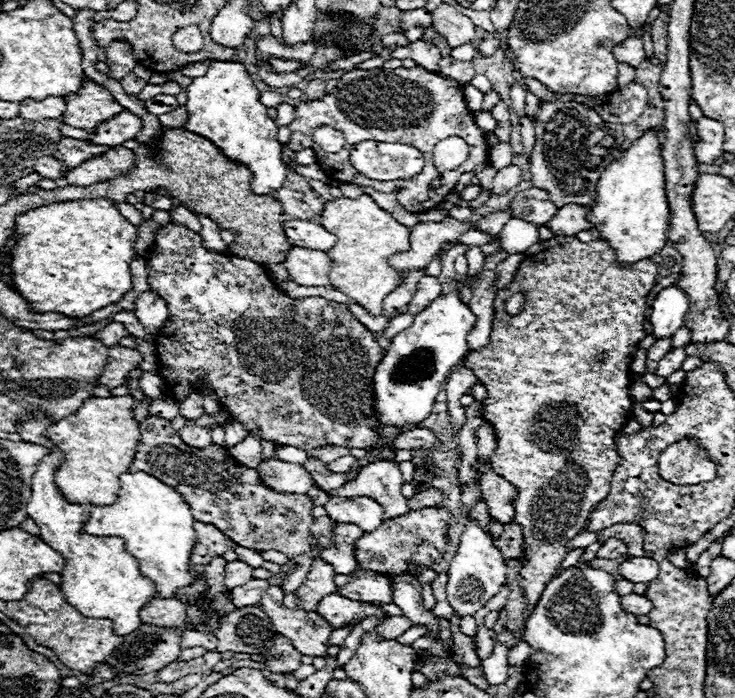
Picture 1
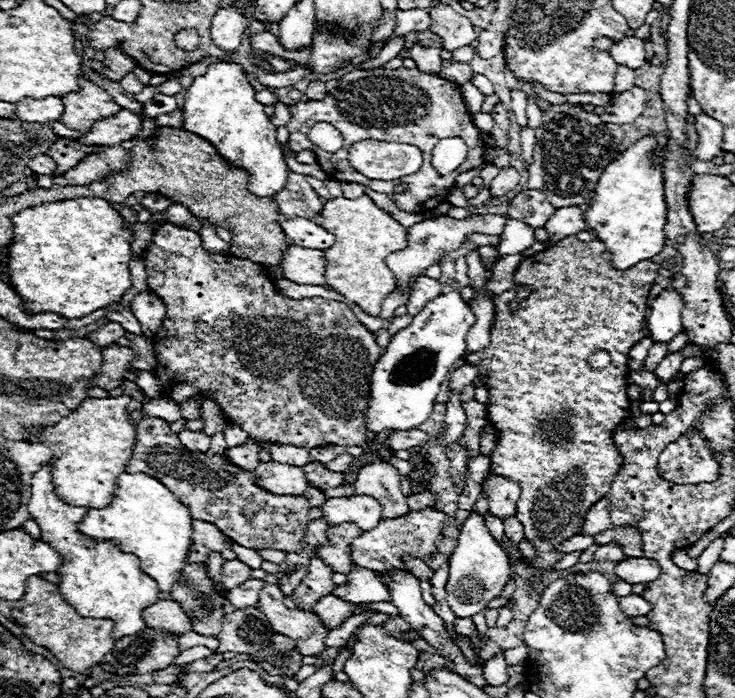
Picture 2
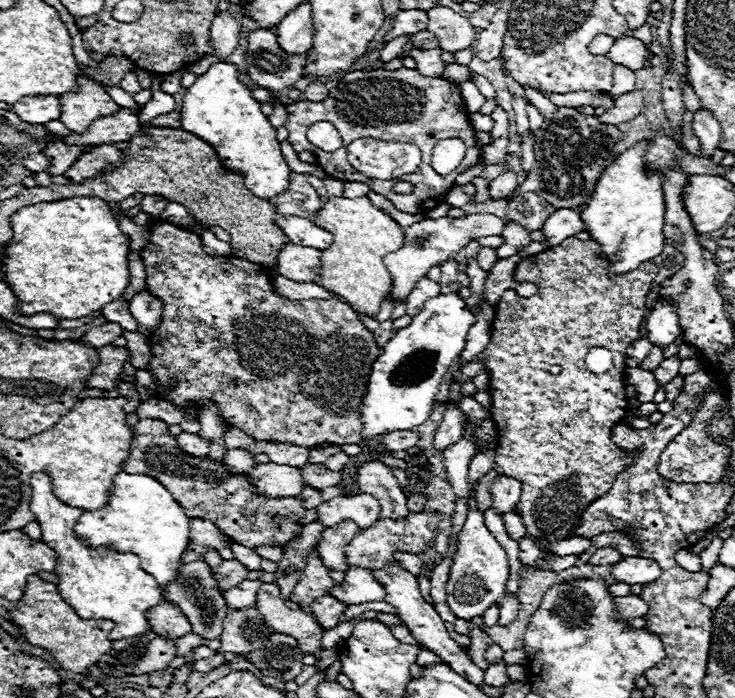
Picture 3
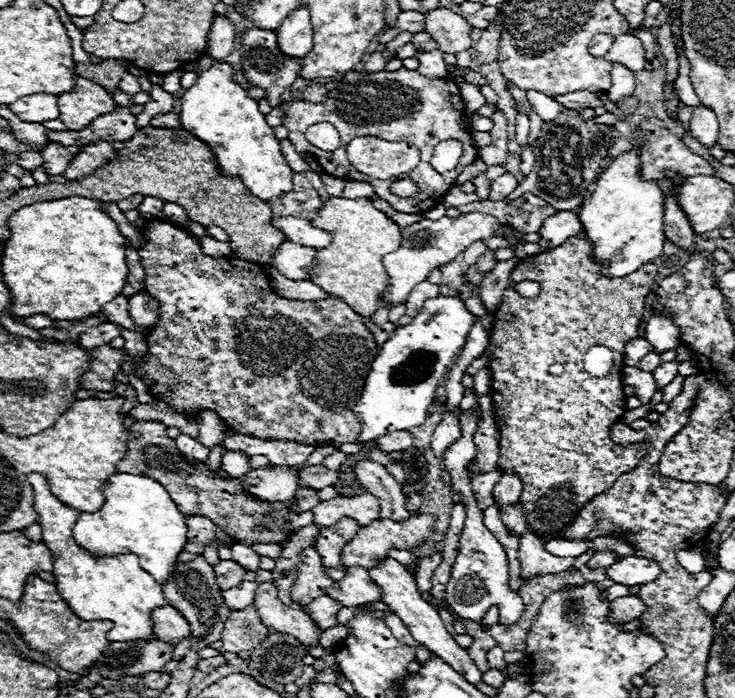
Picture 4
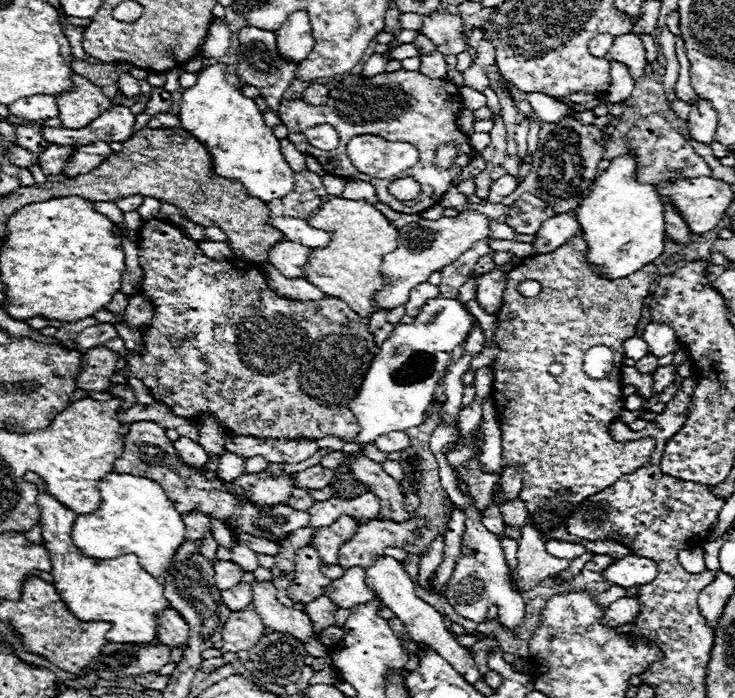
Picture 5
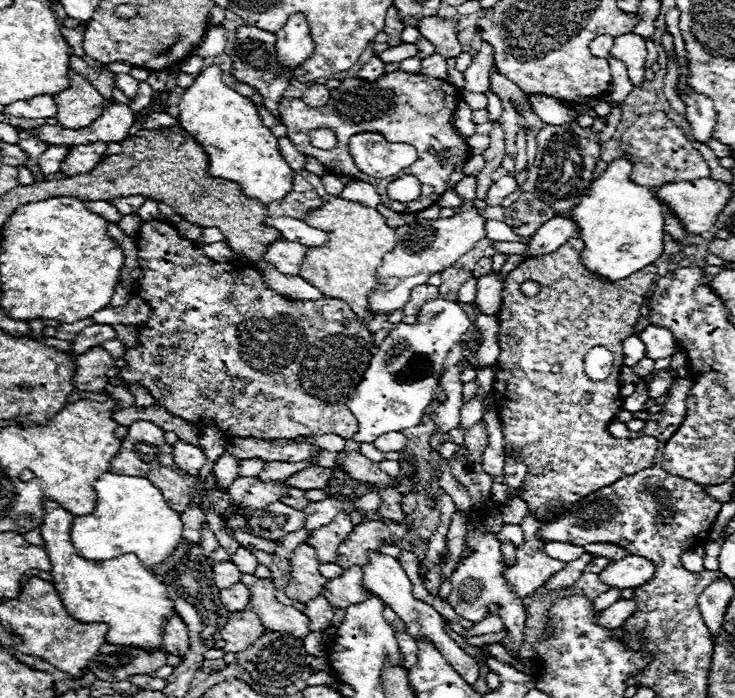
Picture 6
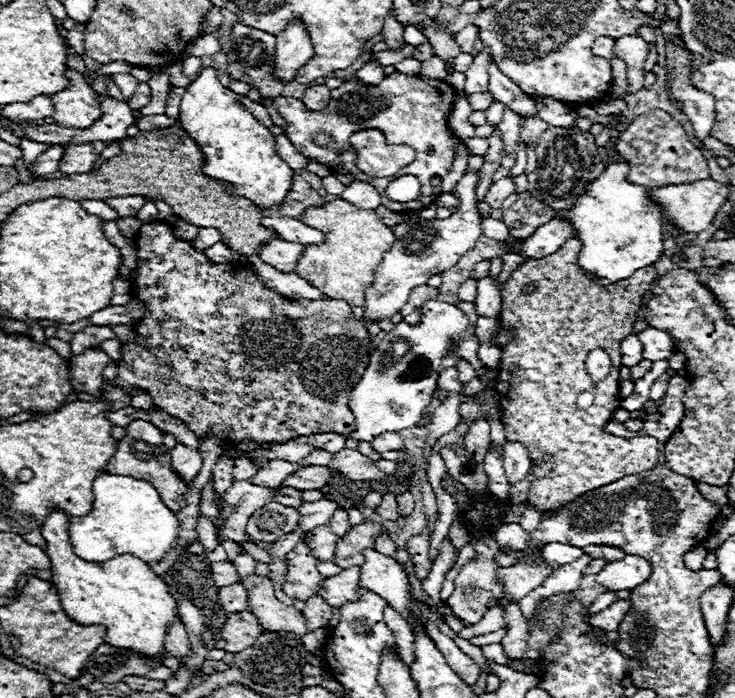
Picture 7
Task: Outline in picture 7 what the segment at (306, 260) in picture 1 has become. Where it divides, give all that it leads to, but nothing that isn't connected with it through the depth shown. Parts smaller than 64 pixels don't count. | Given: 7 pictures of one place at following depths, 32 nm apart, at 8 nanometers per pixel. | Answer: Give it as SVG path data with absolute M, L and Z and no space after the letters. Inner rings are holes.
M272 238L266 244L262 244L262 250L258 256L260 260L264 260L266 264L274 266L280 272L294 272L302 252L304 252L304 246L300 244L288 244L286 240Z

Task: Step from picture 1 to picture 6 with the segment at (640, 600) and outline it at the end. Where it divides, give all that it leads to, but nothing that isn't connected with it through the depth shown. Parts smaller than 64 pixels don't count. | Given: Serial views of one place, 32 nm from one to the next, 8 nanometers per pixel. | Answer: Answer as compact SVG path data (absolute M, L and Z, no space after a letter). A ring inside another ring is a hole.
M616 600L612 606L608 606L606 610L600 612L600 616L596 618L596 624L600 624L602 628L608 628L608 630L616 630L624 624L624 620L636 610L636 604L634 600Z

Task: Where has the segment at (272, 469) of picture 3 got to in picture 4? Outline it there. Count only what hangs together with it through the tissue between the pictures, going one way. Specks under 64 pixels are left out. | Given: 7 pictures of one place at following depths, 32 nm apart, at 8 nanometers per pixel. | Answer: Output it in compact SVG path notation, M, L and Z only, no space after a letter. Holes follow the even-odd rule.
M266 466L260 470L252 470L238 480L242 482L246 492L264 502L290 500L294 498L294 492L300 488L296 472L288 470L286 466L276 466L276 468Z

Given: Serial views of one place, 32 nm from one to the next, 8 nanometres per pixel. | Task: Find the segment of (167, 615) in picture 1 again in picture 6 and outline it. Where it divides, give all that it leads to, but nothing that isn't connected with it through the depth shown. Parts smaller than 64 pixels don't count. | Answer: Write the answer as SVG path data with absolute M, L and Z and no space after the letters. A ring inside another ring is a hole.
M172 616L166 624L164 624L164 648L166 652L170 654L178 654L180 658L184 658L184 654L188 652L190 648L190 642L188 642L188 628L186 624L182 622L180 616Z

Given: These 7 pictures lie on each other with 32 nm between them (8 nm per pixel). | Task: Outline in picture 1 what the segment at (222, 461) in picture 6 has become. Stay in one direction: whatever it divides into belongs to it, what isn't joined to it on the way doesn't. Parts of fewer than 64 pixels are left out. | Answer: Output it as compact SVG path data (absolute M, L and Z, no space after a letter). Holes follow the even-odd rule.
M248 434L248 438L244 442L240 442L238 446L230 448L228 452L238 464L246 466L246 468L258 468L258 464L262 462L262 440L254 434Z

